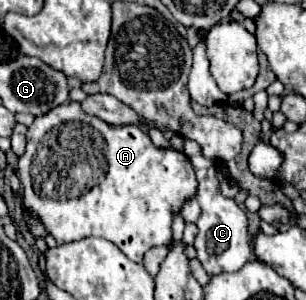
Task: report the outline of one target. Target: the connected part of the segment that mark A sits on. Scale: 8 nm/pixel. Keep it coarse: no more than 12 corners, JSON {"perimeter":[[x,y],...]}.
{"perimeter":[[67,102],[19,158],[25,208],[59,244],[133,262],[197,190],[183,152]]}

